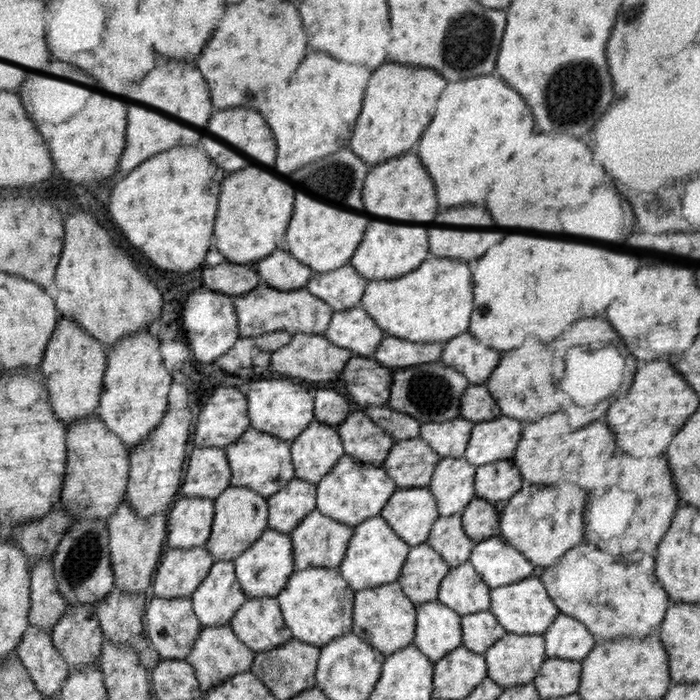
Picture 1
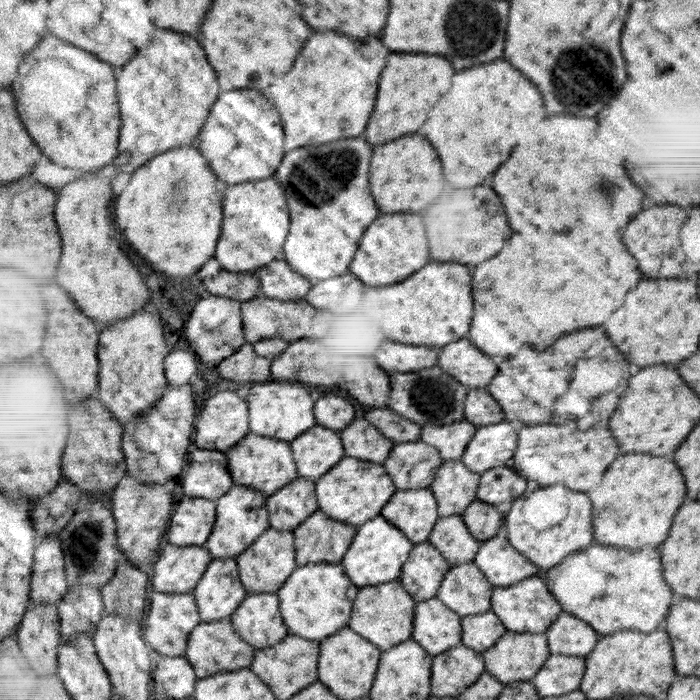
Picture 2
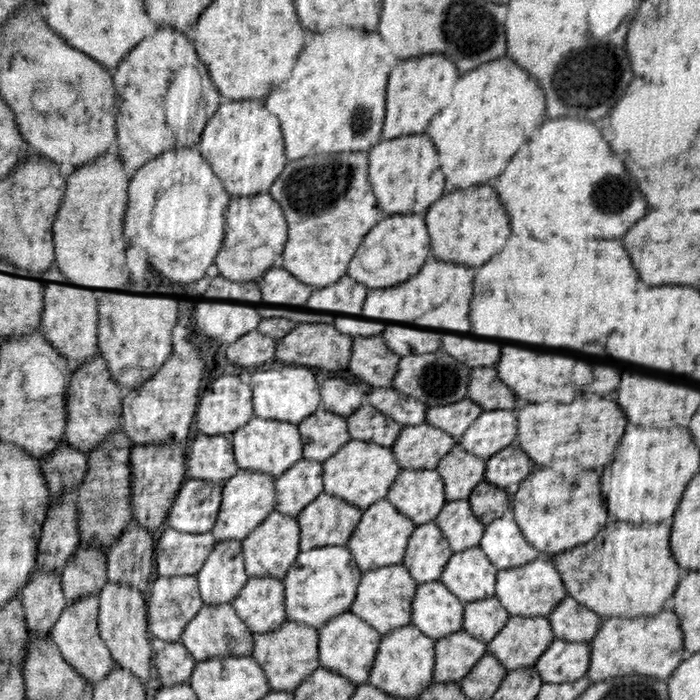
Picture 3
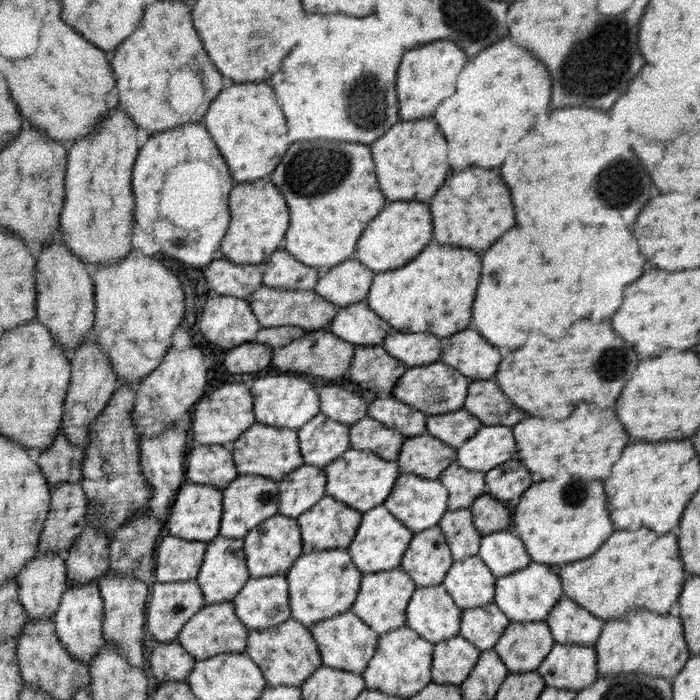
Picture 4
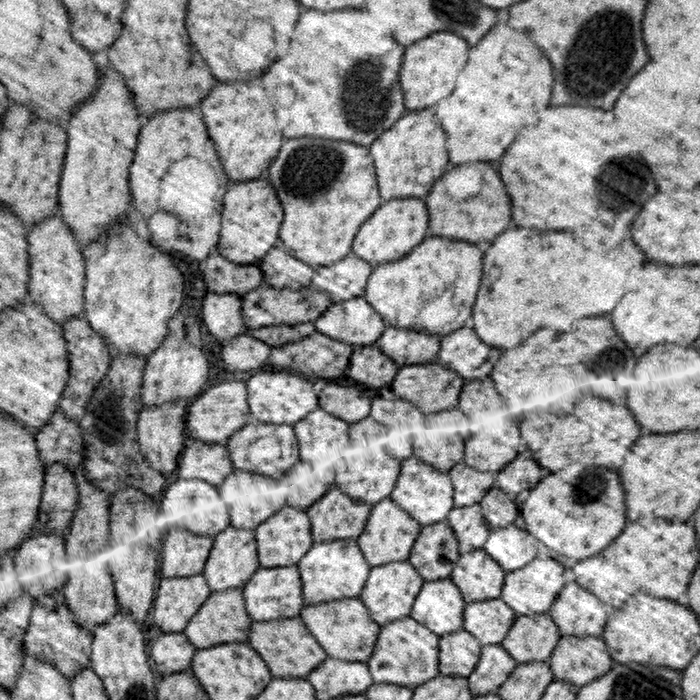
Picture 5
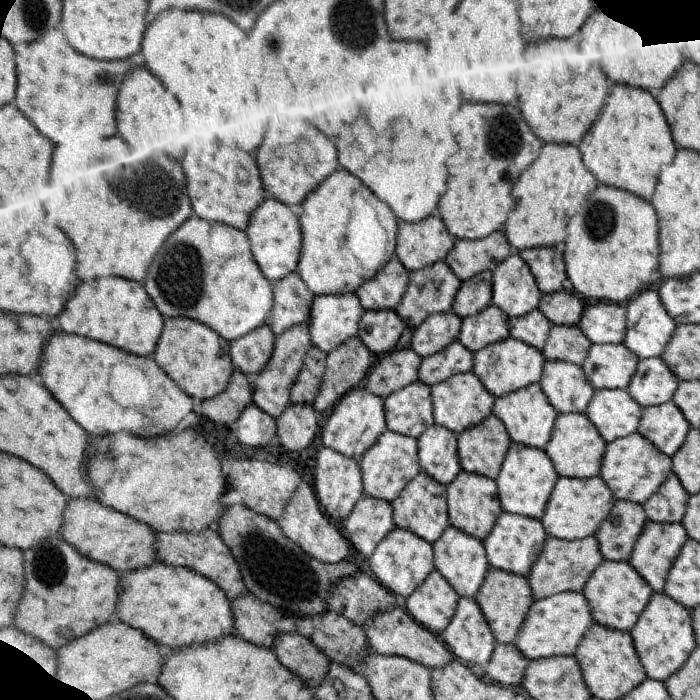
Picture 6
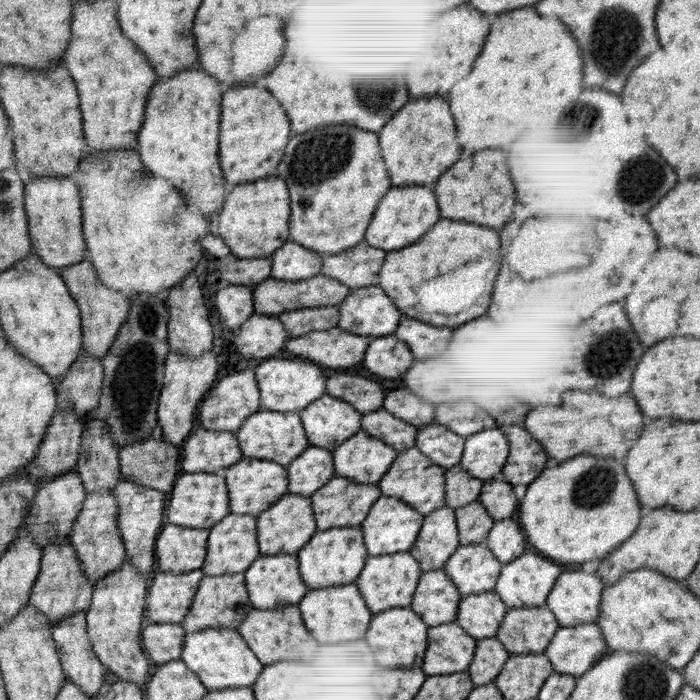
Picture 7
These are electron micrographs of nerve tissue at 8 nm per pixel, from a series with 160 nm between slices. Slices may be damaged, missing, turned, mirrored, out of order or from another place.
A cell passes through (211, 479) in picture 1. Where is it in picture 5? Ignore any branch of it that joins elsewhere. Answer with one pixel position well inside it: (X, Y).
(203, 461)

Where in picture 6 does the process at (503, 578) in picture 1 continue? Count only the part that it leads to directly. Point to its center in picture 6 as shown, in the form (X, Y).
(606, 322)

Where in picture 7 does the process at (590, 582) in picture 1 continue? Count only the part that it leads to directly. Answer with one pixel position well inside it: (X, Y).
(669, 542)

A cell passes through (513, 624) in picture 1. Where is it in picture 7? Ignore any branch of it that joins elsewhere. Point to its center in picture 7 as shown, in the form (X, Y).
(528, 582)

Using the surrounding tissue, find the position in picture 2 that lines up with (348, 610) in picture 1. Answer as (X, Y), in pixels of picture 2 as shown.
(347, 614)

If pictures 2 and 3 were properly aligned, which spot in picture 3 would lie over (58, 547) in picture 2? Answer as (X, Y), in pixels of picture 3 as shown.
(60, 535)

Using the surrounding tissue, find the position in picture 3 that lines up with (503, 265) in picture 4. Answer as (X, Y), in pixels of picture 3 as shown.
(501, 274)

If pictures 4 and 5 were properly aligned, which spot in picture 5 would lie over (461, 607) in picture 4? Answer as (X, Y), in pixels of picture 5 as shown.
(466, 605)

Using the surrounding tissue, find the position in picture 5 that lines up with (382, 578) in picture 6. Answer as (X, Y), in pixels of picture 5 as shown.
(166, 499)

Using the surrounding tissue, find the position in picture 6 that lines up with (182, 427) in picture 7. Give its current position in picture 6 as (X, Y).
(330, 532)

